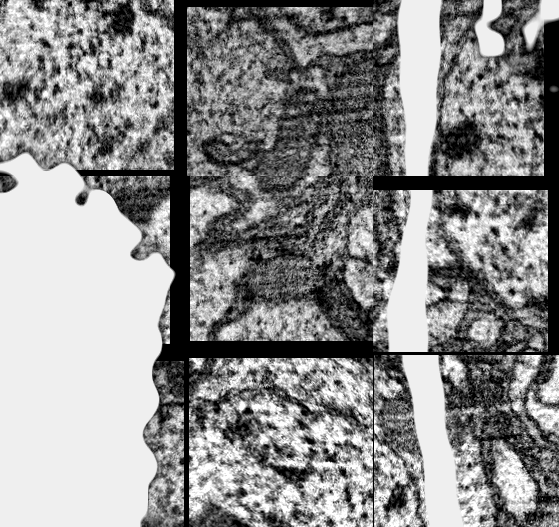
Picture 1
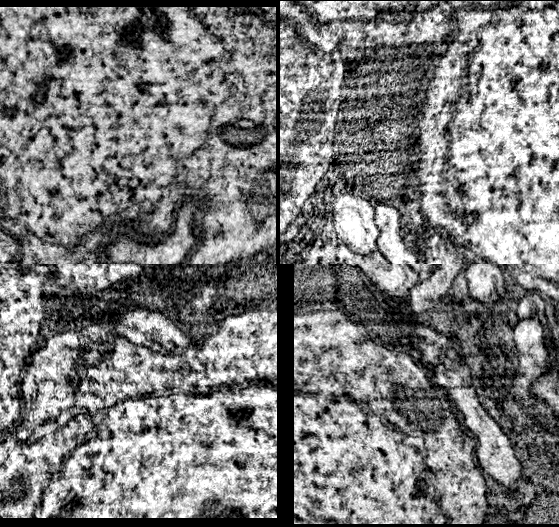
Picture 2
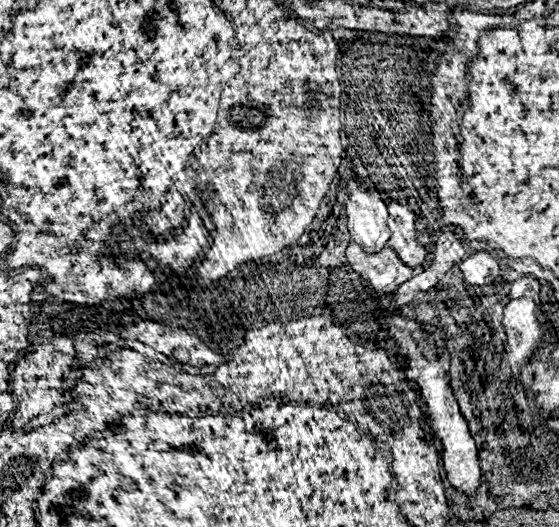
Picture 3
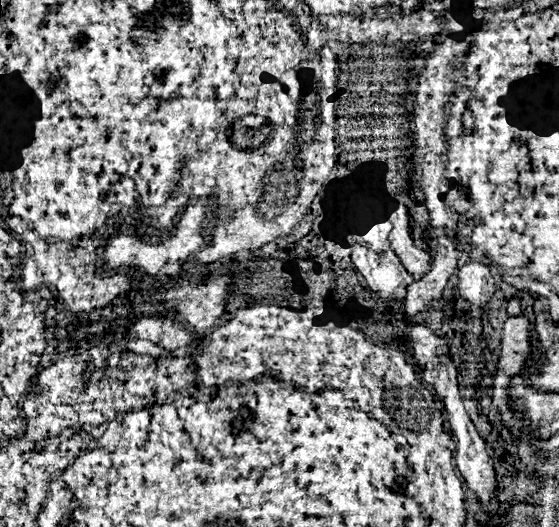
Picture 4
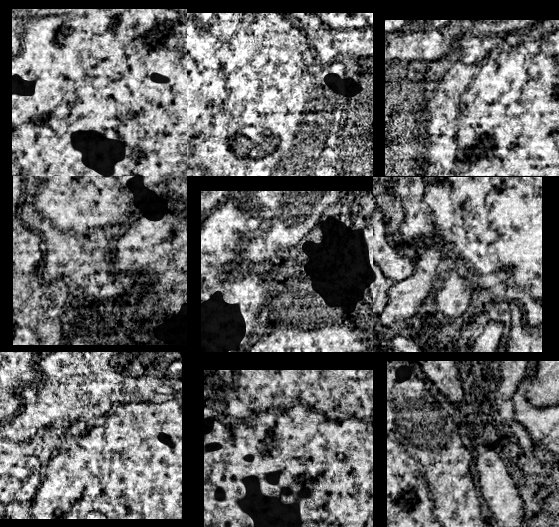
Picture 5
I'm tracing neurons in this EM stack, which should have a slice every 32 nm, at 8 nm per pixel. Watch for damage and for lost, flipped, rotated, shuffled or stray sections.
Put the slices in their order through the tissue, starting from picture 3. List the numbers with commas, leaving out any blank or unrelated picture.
3, 2, 4, 5, 1

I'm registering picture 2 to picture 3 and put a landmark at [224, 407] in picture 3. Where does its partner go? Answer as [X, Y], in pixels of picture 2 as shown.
[188, 386]

